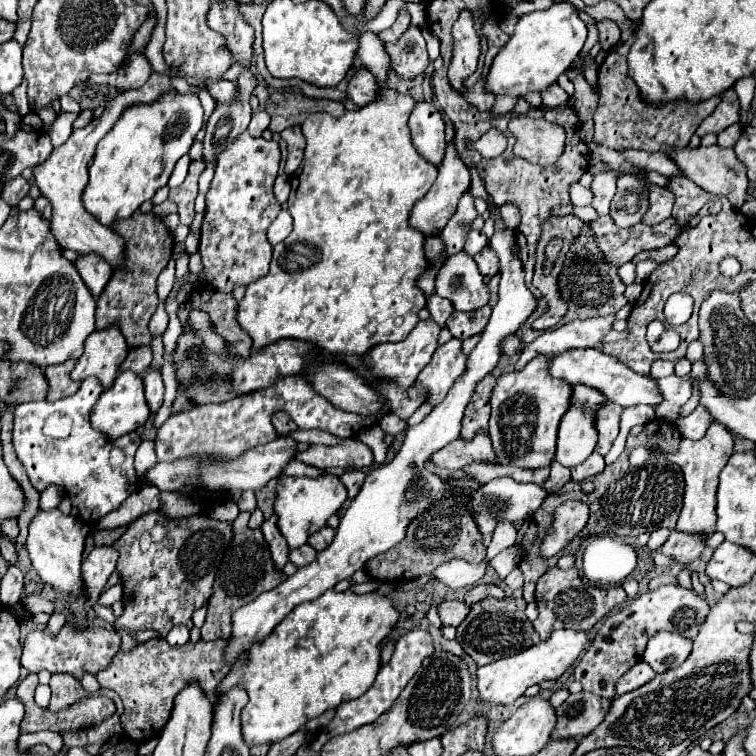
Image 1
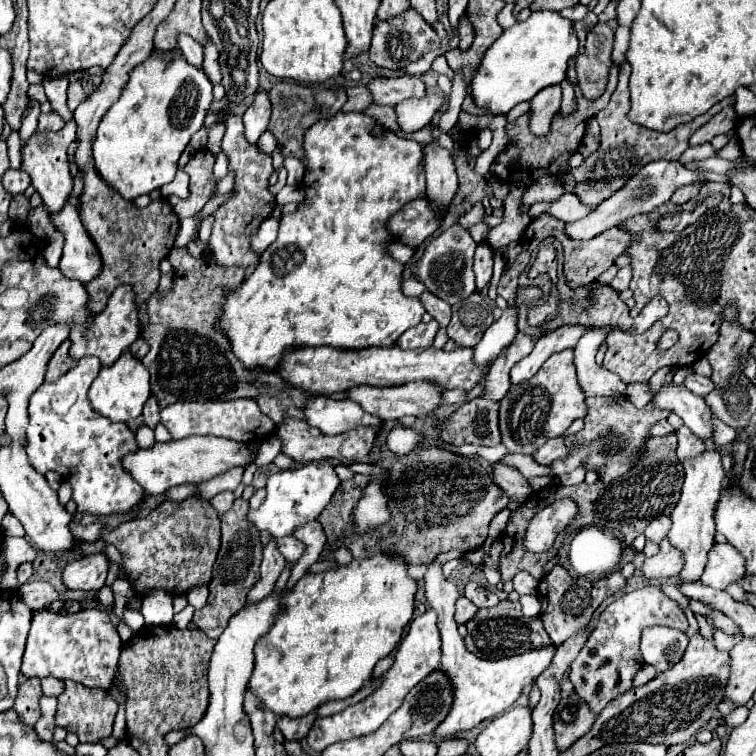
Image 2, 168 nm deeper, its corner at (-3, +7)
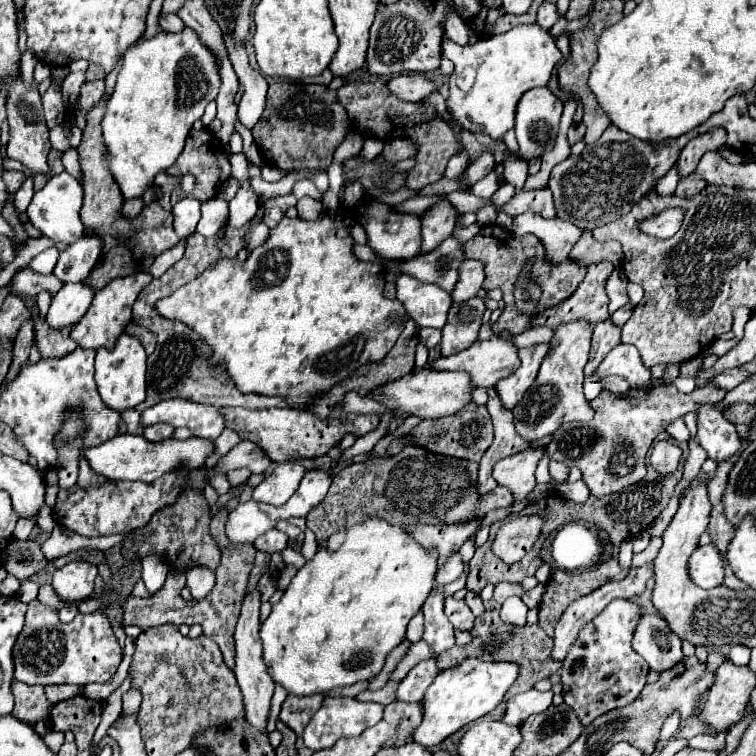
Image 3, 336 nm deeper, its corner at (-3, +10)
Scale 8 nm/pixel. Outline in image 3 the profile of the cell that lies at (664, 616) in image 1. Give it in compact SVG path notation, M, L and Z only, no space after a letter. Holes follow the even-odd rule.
M626 598L612 600L602 610L602 614L598 614L598 618L594 618L586 626L586 630L582 630L582 634L578 636L578 640L570 648L570 654L564 658L564 662L562 662L562 684L566 686L564 688L564 696L566 696L564 702L576 710L578 718L582 718L582 724L590 724L594 718L602 716L604 712L630 704L642 692L642 688L646 684L646 674L650 668L632 648L632 636L634 636L640 616L642 616L640 604L626 600Z

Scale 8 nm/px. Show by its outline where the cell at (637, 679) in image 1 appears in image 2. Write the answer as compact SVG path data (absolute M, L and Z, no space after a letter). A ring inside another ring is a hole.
M644 665L638 673L636 673L636 677L634 677L634 687L640 687L640 685L646 685L650 679L654 679L656 677L656 669L652 667L652 665Z

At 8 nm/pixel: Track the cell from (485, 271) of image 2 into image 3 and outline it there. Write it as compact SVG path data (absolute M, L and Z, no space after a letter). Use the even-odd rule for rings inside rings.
M466 260L460 270L458 286L452 294L452 300L468 300L478 294L484 282L484 264L478 264L478 260Z

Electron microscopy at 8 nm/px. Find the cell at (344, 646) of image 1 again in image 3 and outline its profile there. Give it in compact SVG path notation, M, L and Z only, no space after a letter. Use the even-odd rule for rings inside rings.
M372 518L362 526L338 530L338 534L330 536L324 550L318 550L316 556L296 572L284 596L262 622L262 658L270 678L292 696L326 694L338 686L372 680L382 670L388 652L406 636L406 626L424 604L434 576L436 552L422 550L400 526L390 526L382 518Z

